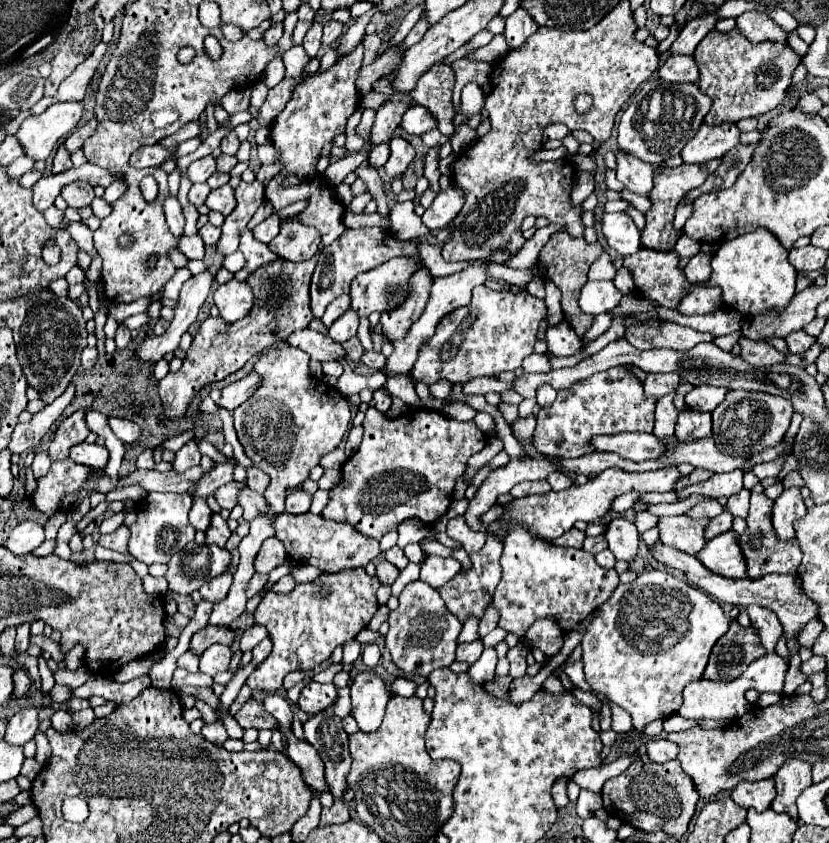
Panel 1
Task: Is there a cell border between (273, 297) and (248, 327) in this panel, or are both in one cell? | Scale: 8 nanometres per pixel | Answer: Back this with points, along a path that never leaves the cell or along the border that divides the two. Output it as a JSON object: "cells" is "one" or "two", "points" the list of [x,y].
{"cells":"one","points":[[269,317]]}

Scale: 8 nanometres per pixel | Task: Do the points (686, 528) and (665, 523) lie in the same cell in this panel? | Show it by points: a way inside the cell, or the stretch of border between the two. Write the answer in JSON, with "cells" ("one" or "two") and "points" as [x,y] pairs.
{"cells":"one","points":[[677,532]]}

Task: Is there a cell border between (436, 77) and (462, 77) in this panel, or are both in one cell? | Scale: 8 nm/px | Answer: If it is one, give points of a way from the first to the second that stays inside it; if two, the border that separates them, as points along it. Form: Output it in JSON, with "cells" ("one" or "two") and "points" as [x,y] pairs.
{"cells":"two","points":[[451,64],[455,75],[455,86],[452,95],[455,114]]}

